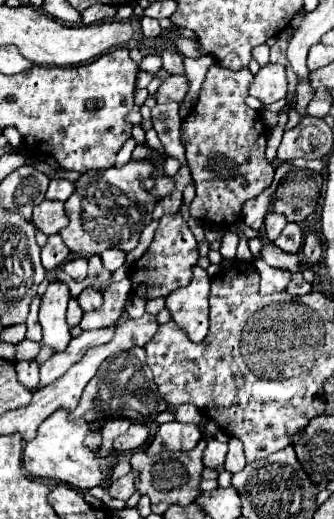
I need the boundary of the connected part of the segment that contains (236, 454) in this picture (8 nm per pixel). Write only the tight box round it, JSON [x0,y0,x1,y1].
[224,436,246,474]

